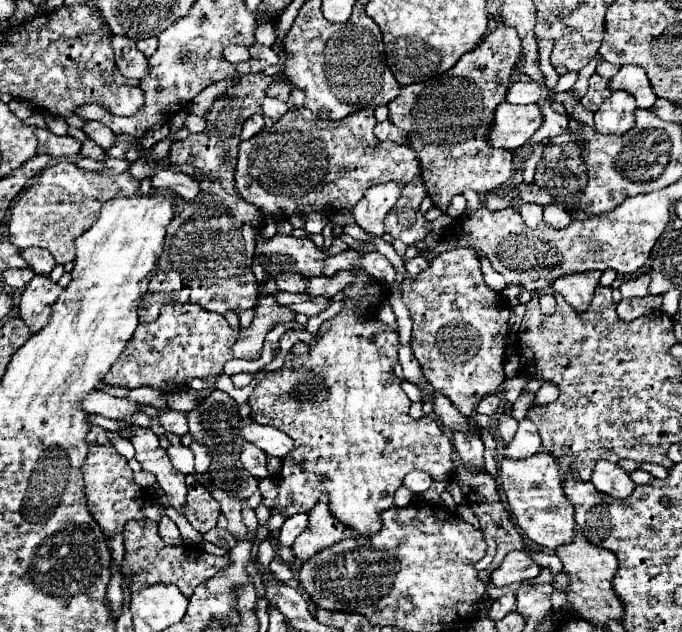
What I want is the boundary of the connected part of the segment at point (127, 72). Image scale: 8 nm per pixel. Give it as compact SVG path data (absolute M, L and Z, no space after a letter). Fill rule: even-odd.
M137 48L131 50L131 60L123 60L123 64L121 64L121 58L119 58L119 60L115 58L115 62L117 62L119 72L121 72L125 78L137 78L137 80L141 80L141 78L145 78L145 76L149 74L147 58L145 58Z

